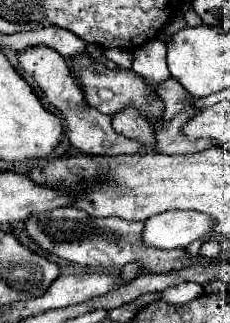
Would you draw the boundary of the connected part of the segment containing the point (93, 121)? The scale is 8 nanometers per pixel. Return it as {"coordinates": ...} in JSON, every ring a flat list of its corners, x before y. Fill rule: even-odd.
{"coordinates":[[45,45,27,47,23,53,19,53,19,63,39,83,49,103,61,111,65,119,67,137,71,145,75,145,79,151,83,151,85,155,121,155,121,153,135,153,141,149,141,143,125,139,123,135,113,131,111,117,95,111,93,107,87,107,87,101,83,99,83,89,79,87,79,83,75,83,75,77,63,55,59,55,55,49]]}

